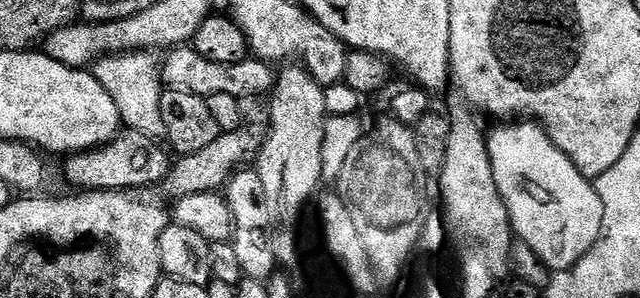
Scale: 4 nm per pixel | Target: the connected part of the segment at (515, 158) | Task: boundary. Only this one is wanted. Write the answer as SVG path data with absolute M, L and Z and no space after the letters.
M512 120L500 124L497 130L487 131L488 159L492 165L492 179L500 193L500 201L508 209L515 237L529 245L552 272L576 266L590 252L604 230L604 209L595 185L574 168L572 161L550 140L539 122Z

